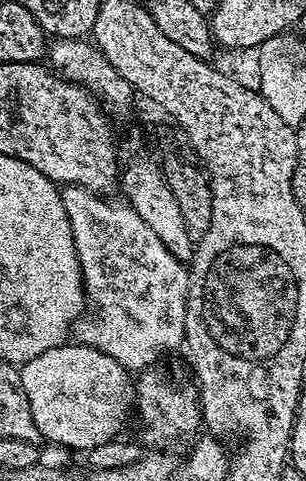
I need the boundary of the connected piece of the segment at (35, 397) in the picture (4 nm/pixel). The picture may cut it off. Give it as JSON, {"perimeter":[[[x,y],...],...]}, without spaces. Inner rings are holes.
{"perimeter":[[[67,344],[57,350],[43,350],[38,357],[29,359],[21,367],[20,373],[24,392],[28,396],[28,404],[32,412],[32,420],[36,420],[36,428],[40,428],[43,439],[47,443],[55,442],[58,446],[67,446],[70,450],[88,452],[105,442],[115,441],[126,421],[131,421],[135,409],[134,387],[131,371],[124,369],[112,356],[100,352],[85,344]]]}

